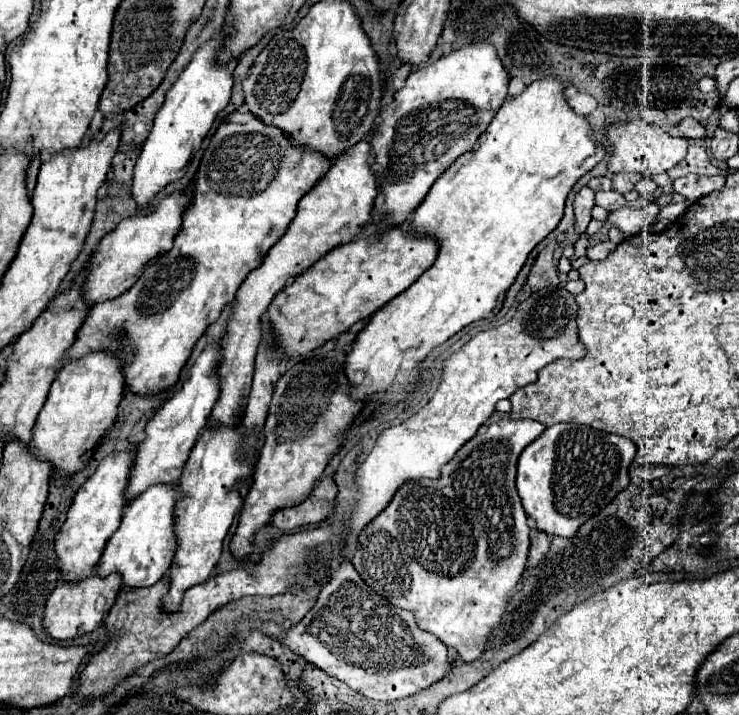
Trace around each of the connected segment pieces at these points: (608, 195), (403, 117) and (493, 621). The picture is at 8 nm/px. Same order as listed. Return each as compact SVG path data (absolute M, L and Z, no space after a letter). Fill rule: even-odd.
M601 191L601 193L595 193L595 205L603 207L605 211L615 211L615 209L621 209L627 205L625 197L621 193L615 193L615 191Z
M471 43L455 53L443 55L435 63L411 71L405 85L395 93L393 103L381 107L381 123L377 125L377 131L371 137L371 169L377 175L379 191L377 203L373 203L371 223L377 227L377 231L387 231L389 227L405 223L425 199L431 185L449 169L449 165L457 157L473 149L479 135L487 129L497 109L503 105L507 97L507 85L509 75L507 71L503 71L495 49L487 43Z
M501 419L497 423L491 423L487 427L481 427L473 439L469 439L459 451L457 455L445 463L441 467L441 477L431 481L431 479L419 479L419 481L407 481L399 487L399 491L393 495L391 503L371 521L367 523L367 527L363 527L363 531L359 533L357 539L357 547L355 547L355 555L353 555L353 567L357 569L357 573L361 575L361 579L381 597L387 597L387 601L391 601L393 605L401 607L401 609L409 609L415 613L419 627L423 627L425 631L437 635L449 649L457 651L459 657L463 661L473 661L483 653L483 645L487 641L487 635L499 625L499 619L503 617L503 607L507 607L507 597L515 591L523 571L525 571L525 561L527 561L527 553L529 553L529 525L527 525L527 515L525 509L521 505L521 499L517 495L515 489L515 473L517 473L517 457L521 455L521 451L535 439L541 435L541 431L545 429L545 425L537 423L537 421L529 421L529 419ZM497 545L505 545L505 557L497 559Z

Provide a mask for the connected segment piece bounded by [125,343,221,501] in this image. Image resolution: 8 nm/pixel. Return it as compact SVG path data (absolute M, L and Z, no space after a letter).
M209 345L199 359L195 361L195 365L191 367L191 375L189 379L183 383L181 391L177 391L155 415L153 419L147 421L145 427L145 439L137 443L137 455L129 473L129 483L125 489L125 499L133 501L137 495L141 495L141 491L147 491L147 487L151 485L159 485L159 483L177 483L179 475L183 471L183 465L189 459L189 453L199 437L199 433L203 431L203 427L207 425L209 413L215 405L215 401L219 399L219 375L217 375L217 361L221 357L221 347L217 345Z

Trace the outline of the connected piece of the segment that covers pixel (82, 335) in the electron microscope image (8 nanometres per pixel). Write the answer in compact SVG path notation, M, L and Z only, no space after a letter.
M235 111L227 115L203 153L193 203L183 213L183 223L175 235L173 249L147 267L139 281L121 297L97 303L89 309L83 325L77 331L75 343L65 355L65 361L81 359L91 351L105 351L111 335L117 333L121 341L121 351L117 355L123 363L123 377L129 393L153 397L173 387L179 381L179 373L191 357L199 337L205 335L213 321L217 321L223 307L235 299L243 279L263 263L267 251L283 237L291 219L295 217L299 199L311 191L311 187L327 173L329 167L329 159L315 151L293 147L287 135L283 135L277 127L265 125L249 111Z

